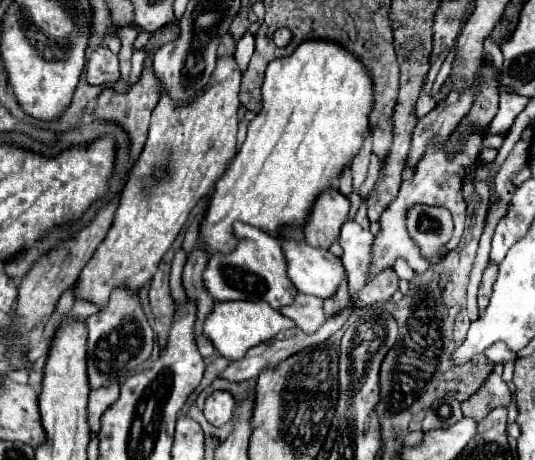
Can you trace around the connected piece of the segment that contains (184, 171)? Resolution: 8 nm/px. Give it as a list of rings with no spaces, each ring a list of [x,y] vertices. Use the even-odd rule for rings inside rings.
[[[221,56],[209,84],[191,102],[173,100],[169,94],[159,98],[151,116],[149,140],[123,188],[115,220],[105,240],[85,264],[73,288],[75,298],[105,310],[111,292],[119,284],[129,292],[139,292],[153,278],[159,260],[171,248],[193,206],[213,188],[237,154],[239,84],[241,70],[235,56]],[[157,164],[169,164],[171,168],[171,174],[165,174],[161,182],[153,180],[153,168]]]

